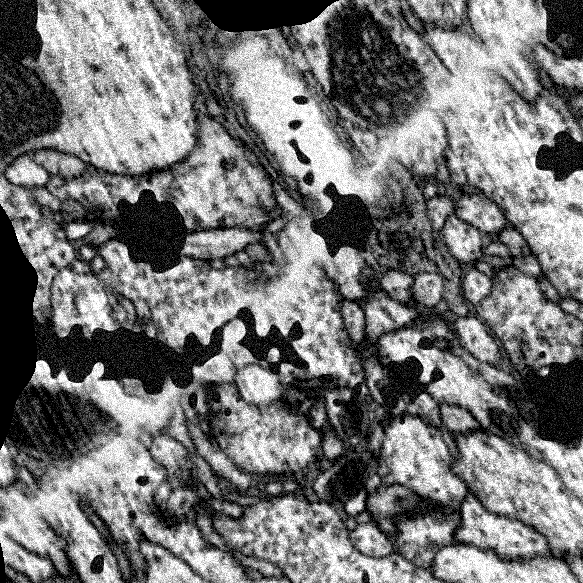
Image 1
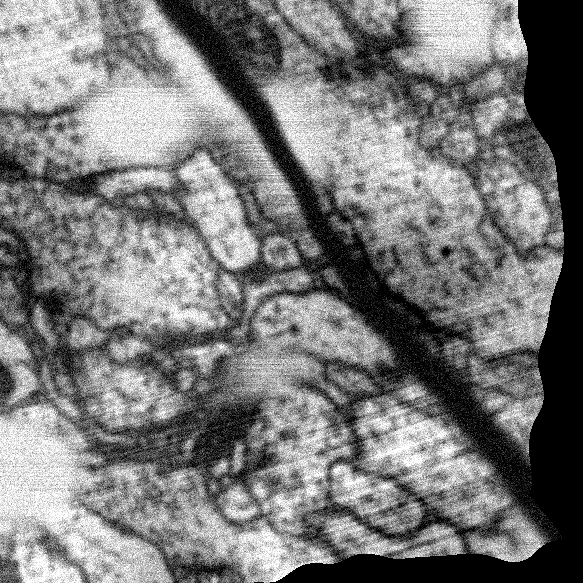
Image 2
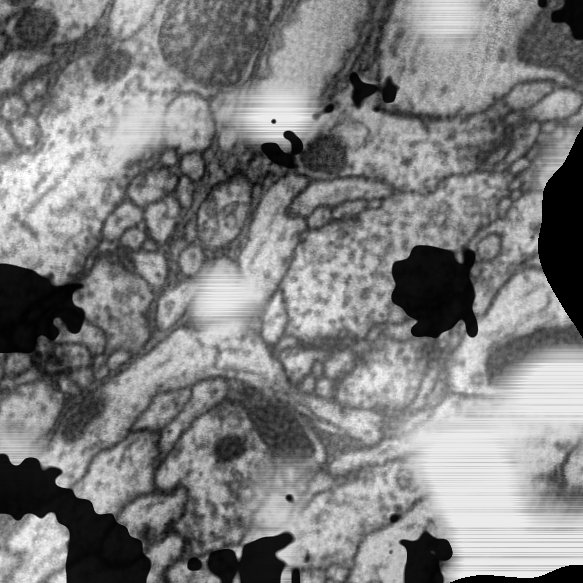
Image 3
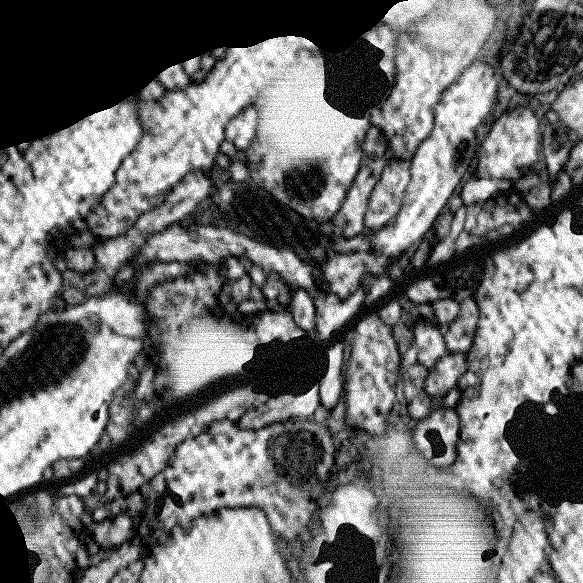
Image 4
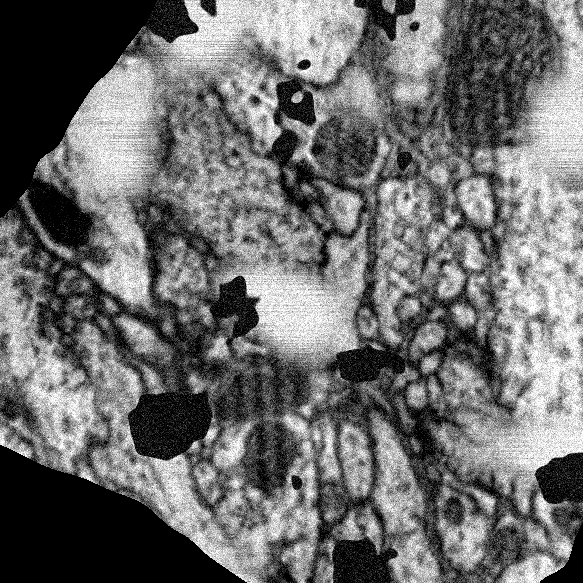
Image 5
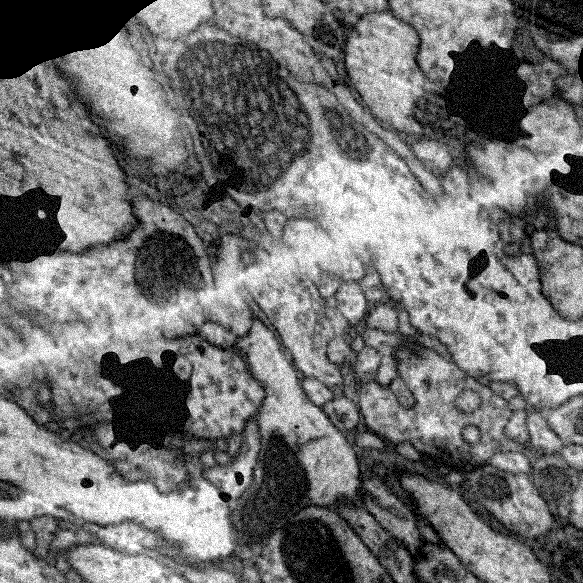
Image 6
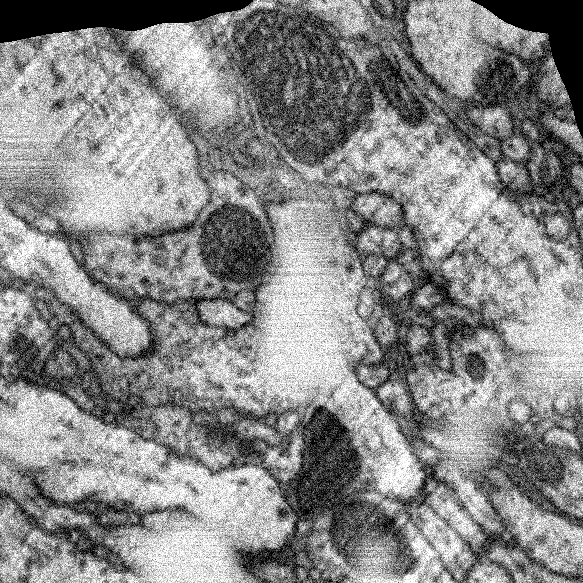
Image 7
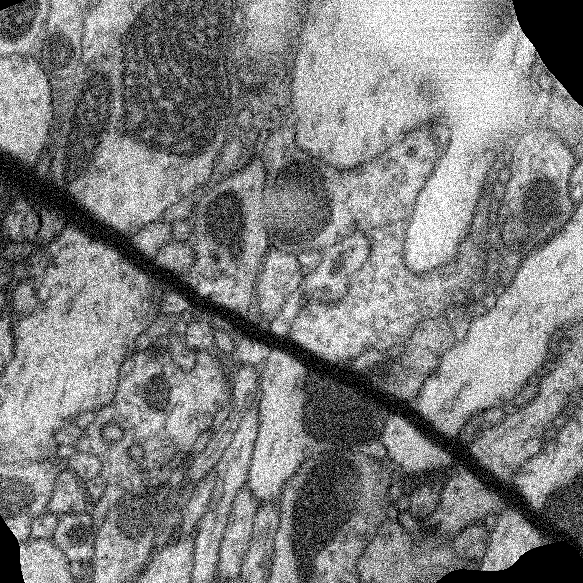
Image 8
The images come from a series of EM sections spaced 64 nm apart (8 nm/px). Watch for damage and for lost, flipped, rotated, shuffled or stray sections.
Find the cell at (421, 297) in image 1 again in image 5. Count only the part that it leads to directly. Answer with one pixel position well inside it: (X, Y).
(409, 307)

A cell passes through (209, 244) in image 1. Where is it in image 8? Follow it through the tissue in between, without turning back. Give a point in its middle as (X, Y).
(282, 273)

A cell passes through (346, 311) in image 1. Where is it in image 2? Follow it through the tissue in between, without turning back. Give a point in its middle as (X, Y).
(230, 287)

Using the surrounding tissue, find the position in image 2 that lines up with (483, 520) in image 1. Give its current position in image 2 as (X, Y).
(351, 480)

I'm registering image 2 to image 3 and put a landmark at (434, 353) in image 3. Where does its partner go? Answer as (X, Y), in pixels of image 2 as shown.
(64, 363)

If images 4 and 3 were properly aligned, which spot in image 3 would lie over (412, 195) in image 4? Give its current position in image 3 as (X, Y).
(134, 405)

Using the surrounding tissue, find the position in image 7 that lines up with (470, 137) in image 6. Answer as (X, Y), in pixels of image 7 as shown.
(534, 105)

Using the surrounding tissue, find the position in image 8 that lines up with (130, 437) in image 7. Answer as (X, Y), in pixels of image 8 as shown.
(475, 331)

